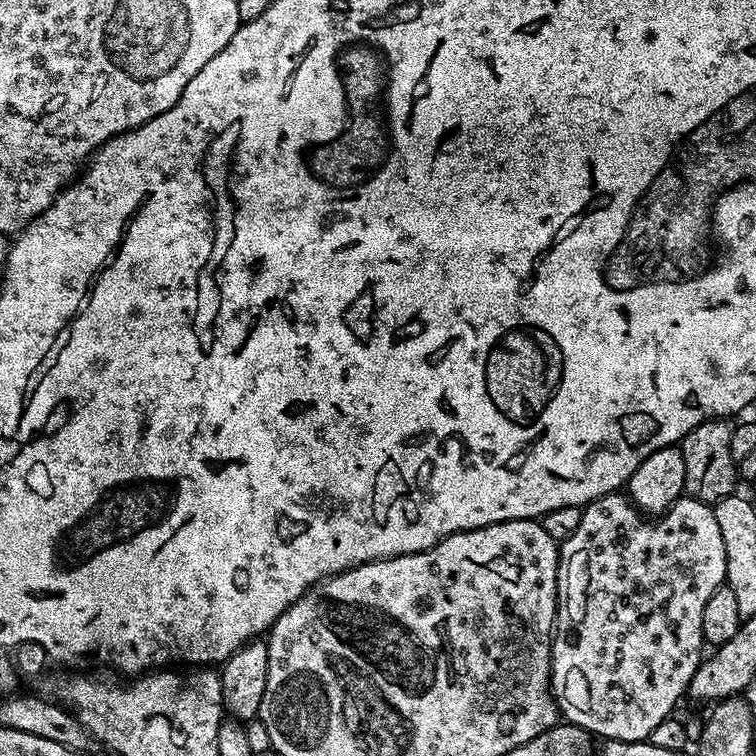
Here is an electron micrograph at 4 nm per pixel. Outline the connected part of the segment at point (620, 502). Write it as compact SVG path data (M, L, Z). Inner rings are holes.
M619 491L599 496L589 504L583 505L582 522L578 530L570 534L559 545L560 573L556 584L556 626L552 633L552 683L550 691L556 698L559 715L567 723L576 724L592 733L593 737L604 736L605 741L620 740L624 744L633 744L639 740L647 741L648 735L658 726L658 722L669 719L676 703L685 699L688 683L694 678L700 665L702 653L706 648L702 634L702 610L710 602L710 594L726 584L726 546L722 546L722 530L718 530L718 518L715 507L700 500L681 498L668 507L659 518L645 518L627 495Z

